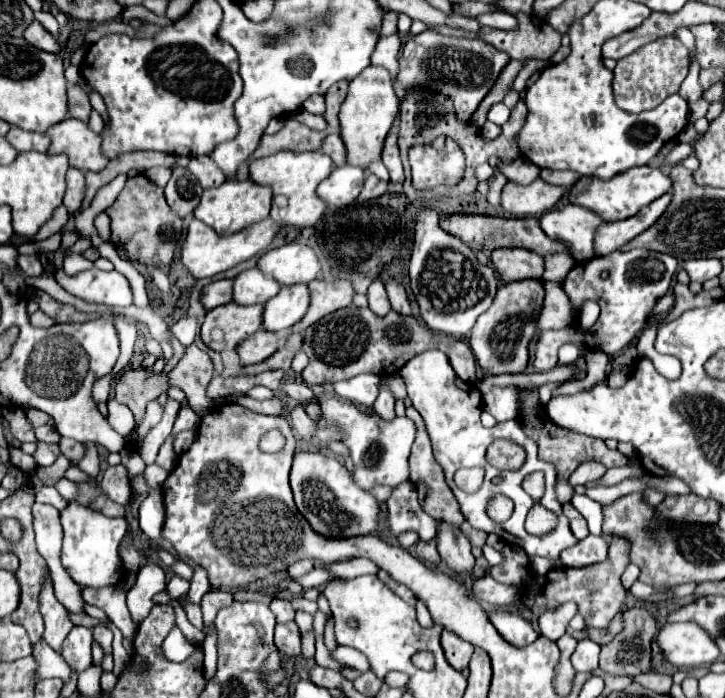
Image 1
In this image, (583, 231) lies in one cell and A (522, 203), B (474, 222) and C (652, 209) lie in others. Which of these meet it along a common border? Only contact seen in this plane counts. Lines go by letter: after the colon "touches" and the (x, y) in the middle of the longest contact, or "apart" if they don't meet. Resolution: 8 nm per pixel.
A: touches (547, 211)
B: touches (554, 239)
C: touches (594, 237)

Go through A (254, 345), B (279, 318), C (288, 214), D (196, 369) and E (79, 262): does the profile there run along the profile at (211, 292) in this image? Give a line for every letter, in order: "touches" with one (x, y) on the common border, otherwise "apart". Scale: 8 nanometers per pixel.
A: apart
B: apart
C: apart
D: apart
E: apart

